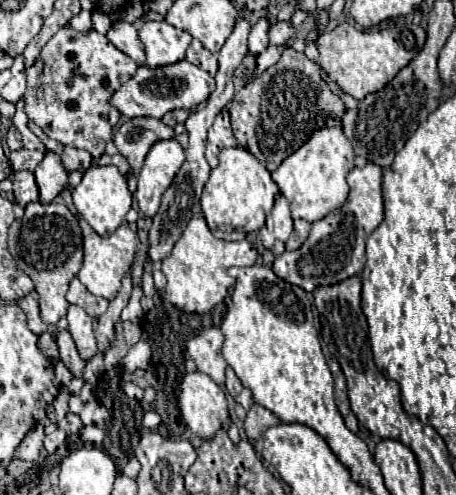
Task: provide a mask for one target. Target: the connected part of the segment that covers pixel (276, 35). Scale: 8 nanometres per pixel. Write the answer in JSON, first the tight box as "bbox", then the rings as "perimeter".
{"bbox":[269,22,293,44],"perimeter":[[[275,22],[269,30],[271,44],[285,44],[293,36],[293,28],[287,22]]]}

